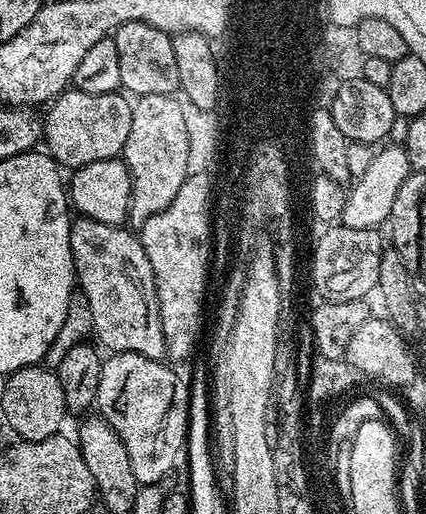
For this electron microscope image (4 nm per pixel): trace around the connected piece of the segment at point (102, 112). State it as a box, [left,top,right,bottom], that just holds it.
[42,88,132,170]

